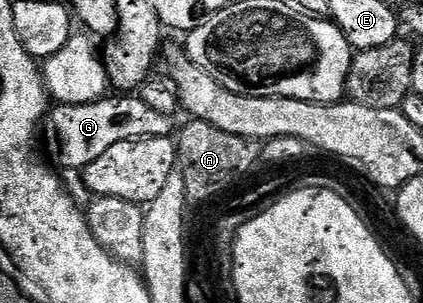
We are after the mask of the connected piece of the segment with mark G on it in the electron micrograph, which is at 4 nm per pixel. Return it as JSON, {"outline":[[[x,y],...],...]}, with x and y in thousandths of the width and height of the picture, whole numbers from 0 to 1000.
{"outline":[[[291,307],[281,327],[246,320],[201,347],[130,347],[113,363],[106,396],[111,485],[121,512],[149,551],[199,558],[229,521],[246,515],[267,479],[291,465],[397,452],[416,429],[416,396],[390,373],[371,373],[343,333],[310,307]]]}

